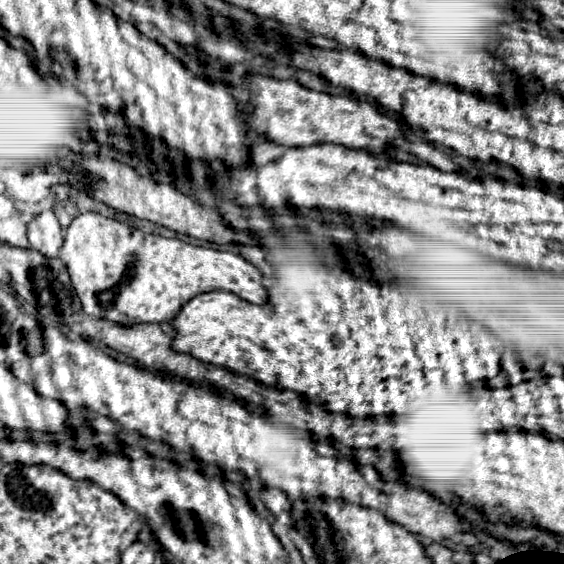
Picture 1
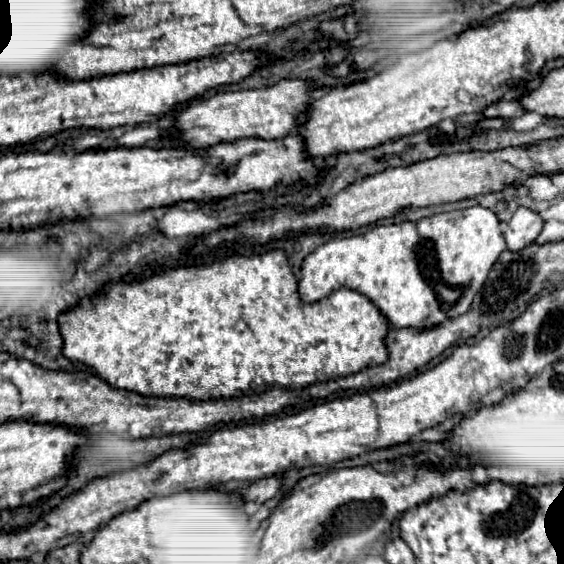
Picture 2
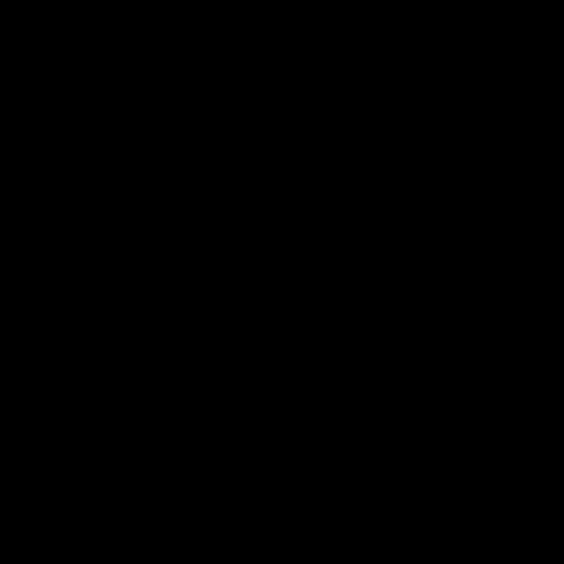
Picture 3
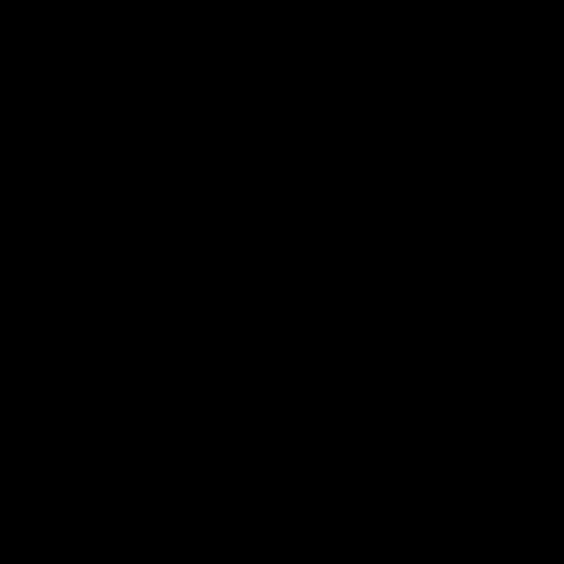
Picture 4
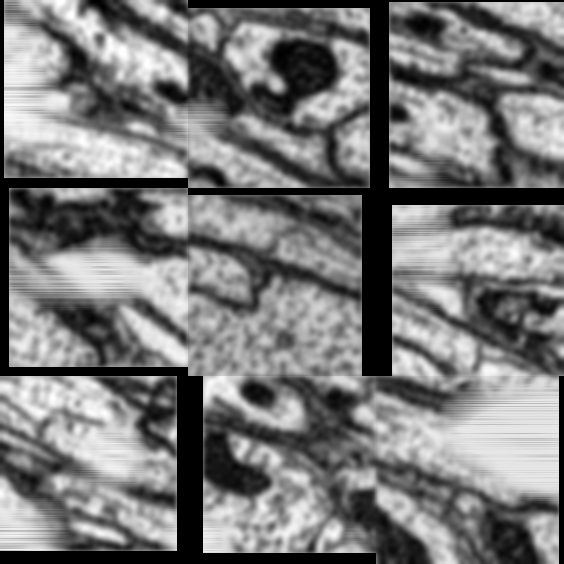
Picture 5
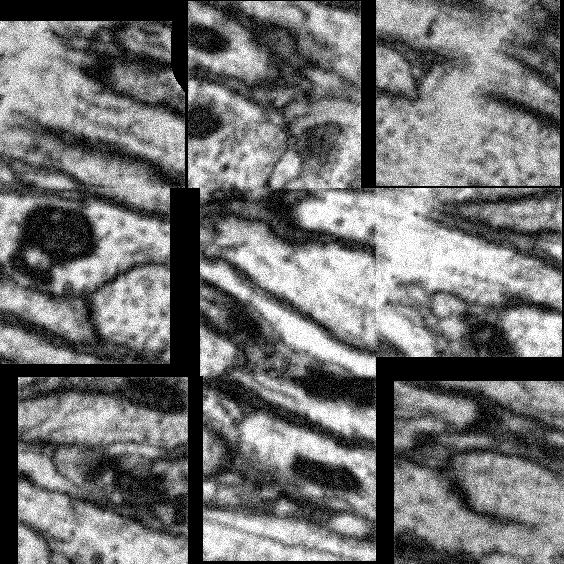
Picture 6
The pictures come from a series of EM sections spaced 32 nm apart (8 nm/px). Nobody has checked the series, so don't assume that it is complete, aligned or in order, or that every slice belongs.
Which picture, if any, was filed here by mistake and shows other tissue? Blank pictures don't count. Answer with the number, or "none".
none

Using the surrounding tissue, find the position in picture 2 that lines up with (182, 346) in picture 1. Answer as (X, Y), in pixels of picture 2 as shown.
(375, 357)

